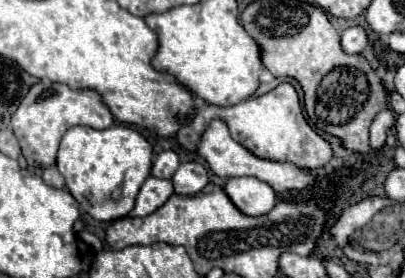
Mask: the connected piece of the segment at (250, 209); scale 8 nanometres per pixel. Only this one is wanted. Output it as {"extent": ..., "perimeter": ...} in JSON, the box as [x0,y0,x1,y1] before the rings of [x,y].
{"extent":[223,177,277,217],"perimeter":[[[233,177],[225,183],[223,191],[241,213],[251,217],[261,217],[263,213],[269,213],[277,203],[275,191],[255,177]]]}

